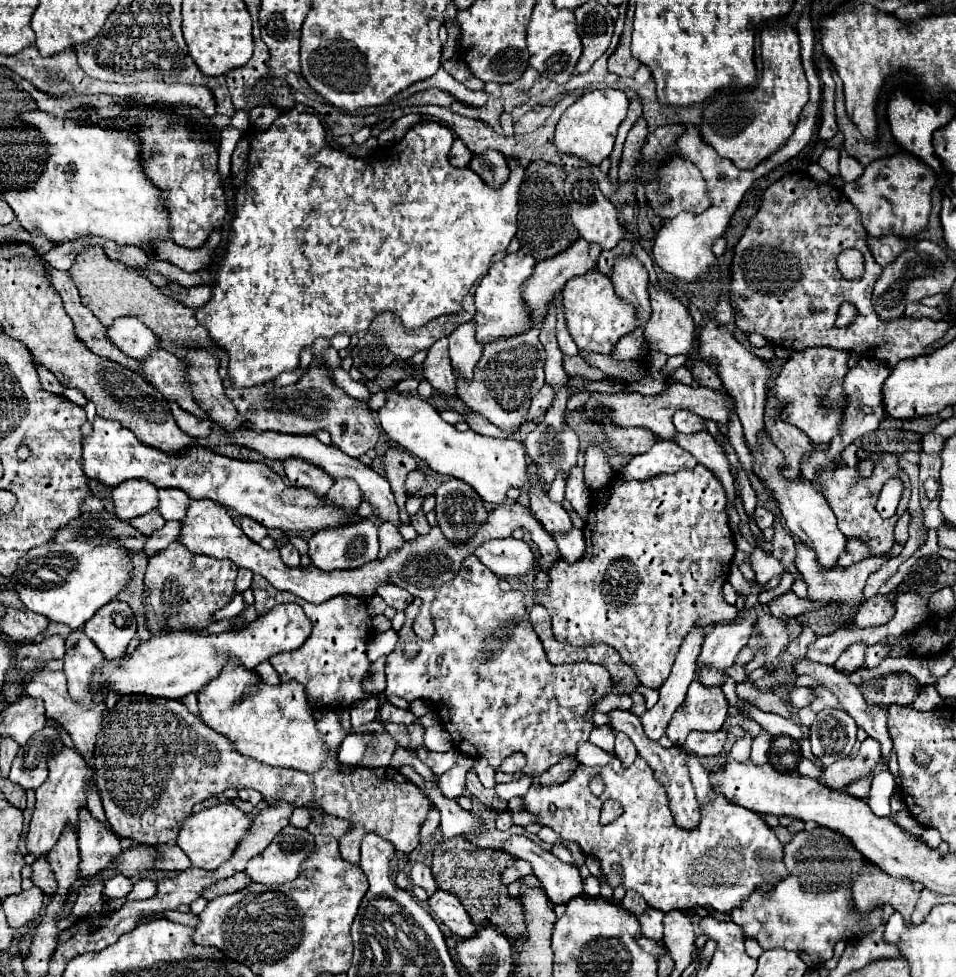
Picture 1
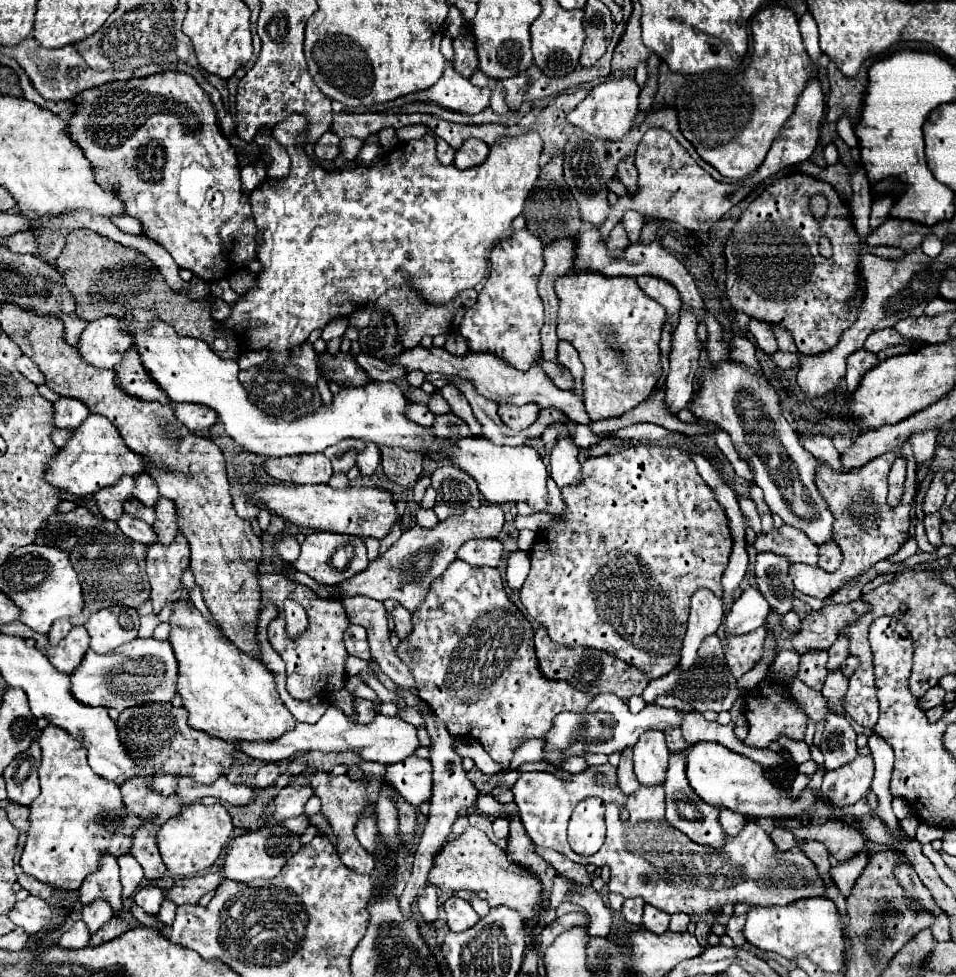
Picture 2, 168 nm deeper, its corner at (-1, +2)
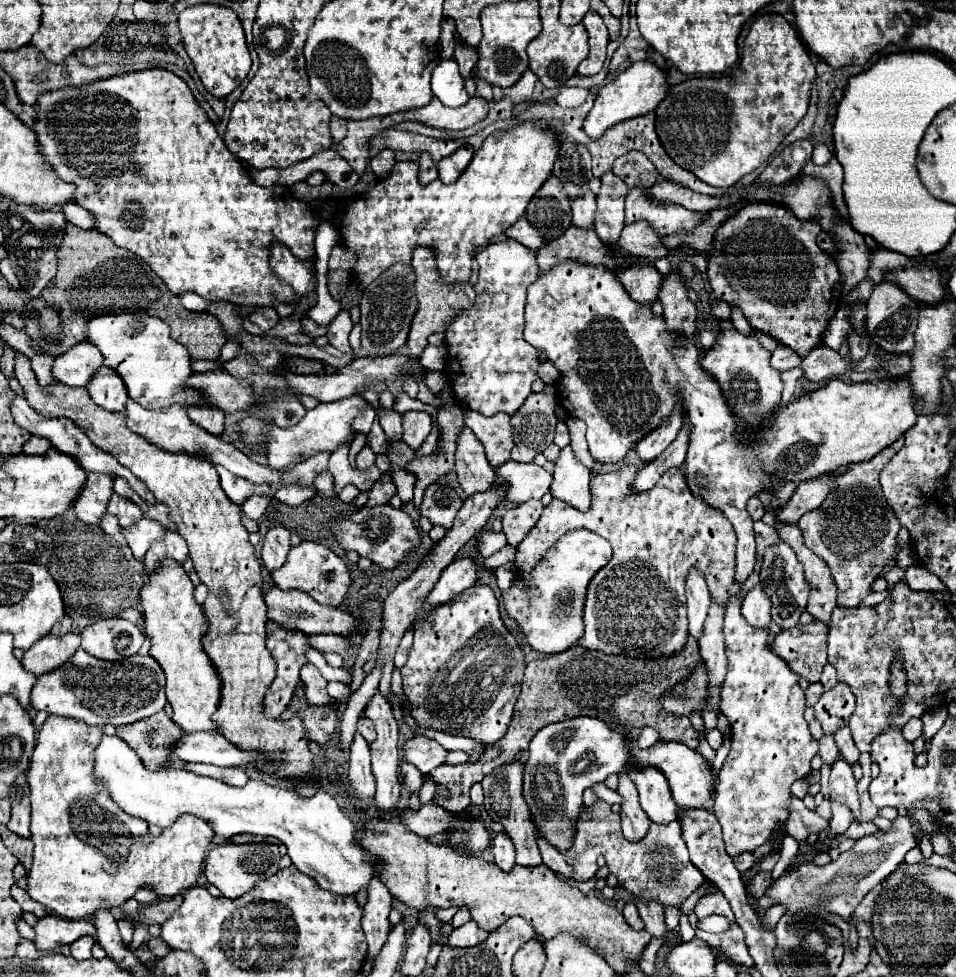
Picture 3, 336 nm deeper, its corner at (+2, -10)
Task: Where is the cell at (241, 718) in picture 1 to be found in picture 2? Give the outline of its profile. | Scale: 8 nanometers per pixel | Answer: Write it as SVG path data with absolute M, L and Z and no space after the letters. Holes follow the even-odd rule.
M181 603L175 607L169 623L173 627L169 641L179 661L177 691L183 697L183 707L189 711L189 725L193 729L207 731L227 743L257 743L279 739L297 725L277 693L275 673L261 661L239 651L197 609Z

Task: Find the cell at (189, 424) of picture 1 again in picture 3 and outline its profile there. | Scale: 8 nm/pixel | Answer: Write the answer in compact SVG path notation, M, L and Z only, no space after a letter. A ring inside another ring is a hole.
M188 407L188 417L212 435L222 435L224 431L224 411L218 407Z

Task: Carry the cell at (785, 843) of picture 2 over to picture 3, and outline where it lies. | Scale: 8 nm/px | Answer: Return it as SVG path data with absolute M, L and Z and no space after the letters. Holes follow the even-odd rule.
M758 873L758 875L746 885L748 897L750 897L750 899L760 899L760 897L766 893L766 887L770 887L770 873Z

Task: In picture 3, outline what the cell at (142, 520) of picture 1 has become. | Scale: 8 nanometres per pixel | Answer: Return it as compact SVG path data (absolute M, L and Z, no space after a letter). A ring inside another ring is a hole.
M112 493L112 497L110 497L108 511L118 517L120 527L128 527L128 525L136 523L138 519L142 519L140 507L138 507L136 503L130 503L128 499L122 499L122 497L116 495L116 493Z

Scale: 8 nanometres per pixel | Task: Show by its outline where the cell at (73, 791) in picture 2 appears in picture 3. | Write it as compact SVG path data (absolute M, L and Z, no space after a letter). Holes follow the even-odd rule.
M50 715L42 723L42 727L38 729L36 747L34 747L34 753L32 753L32 763L30 763L30 769L26 773L26 781L28 781L28 787L30 787L30 801L32 801L32 843L34 843L34 863L32 863L32 869L28 873L28 895L34 901L38 901L44 907L48 907L50 911L54 911L56 915L64 917L64 919L84 919L84 917L90 917L92 911L96 911L98 907L104 907L104 905L120 907L122 903L132 899L136 895L136 891L142 889L142 887L152 889L158 897L174 897L174 895L182 893L184 889L190 889L198 881L198 875L202 871L202 863L206 859L206 853L210 849L210 841L212 841L212 835L214 835L210 825L206 821L194 817L194 815L178 817L178 821L170 829L162 829L162 827L156 827L152 823L146 823L144 819L126 815L110 799L110 795L106 795L106 787L102 787L102 783L98 783L98 779L94 779L94 747L98 747L102 735L104 733L102 733L100 727L90 727L90 725L86 725L86 723L78 721L78 719L66 719L66 717Z

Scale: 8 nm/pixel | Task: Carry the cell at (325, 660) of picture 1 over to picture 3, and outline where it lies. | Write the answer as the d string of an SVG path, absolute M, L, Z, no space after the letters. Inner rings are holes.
M268 621L266 625L266 647L274 655L278 663L278 675L266 693L266 715L280 717L286 709L288 701L292 699L292 693L300 681L300 667L306 663L306 649L308 641L306 635L294 629L280 629L276 623Z

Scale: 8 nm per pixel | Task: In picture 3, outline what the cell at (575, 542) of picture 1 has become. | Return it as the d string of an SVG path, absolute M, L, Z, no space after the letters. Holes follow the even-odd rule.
M482 533L478 537L478 543L476 543L476 551L482 555L482 557L490 557L492 553L500 551L502 547L506 545L506 535L504 533Z

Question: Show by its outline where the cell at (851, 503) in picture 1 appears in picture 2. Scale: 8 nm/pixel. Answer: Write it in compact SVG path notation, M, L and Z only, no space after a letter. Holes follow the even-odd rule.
M903 443L899 449L889 451L887 455L879 455L865 463L863 467L847 473L833 471L827 463L819 463L815 483L823 495L823 499L829 503L829 509L835 515L835 535L833 541L843 551L843 563L833 573L816 570L816 566L809 566L802 563L794 563L790 567L795 589L799 593L825 599L835 589L839 589L847 579L857 577L861 571L871 567L873 563L891 557L899 551L899 547L905 543L909 527L911 527L911 508L915 491L917 491L917 463L913 457L911 443ZM897 457L905 457L907 461L907 476L905 490L902 496L901 505L895 509L889 509L885 497L887 497L887 475ZM885 463L885 465L883 465Z

